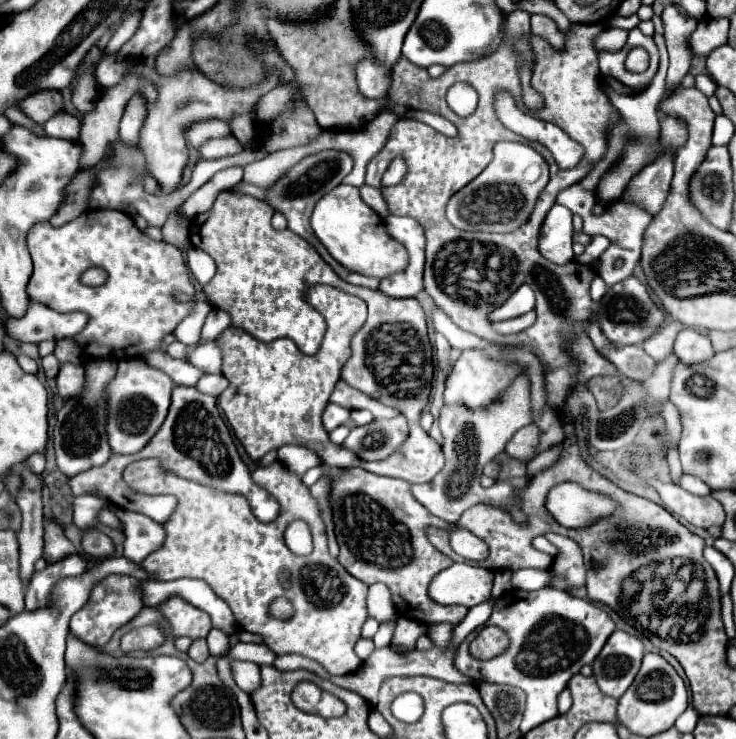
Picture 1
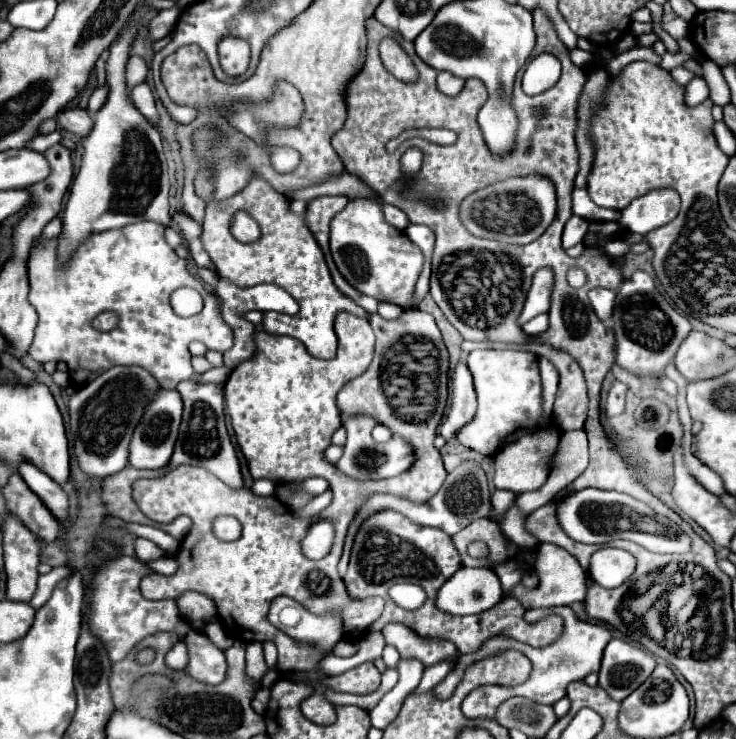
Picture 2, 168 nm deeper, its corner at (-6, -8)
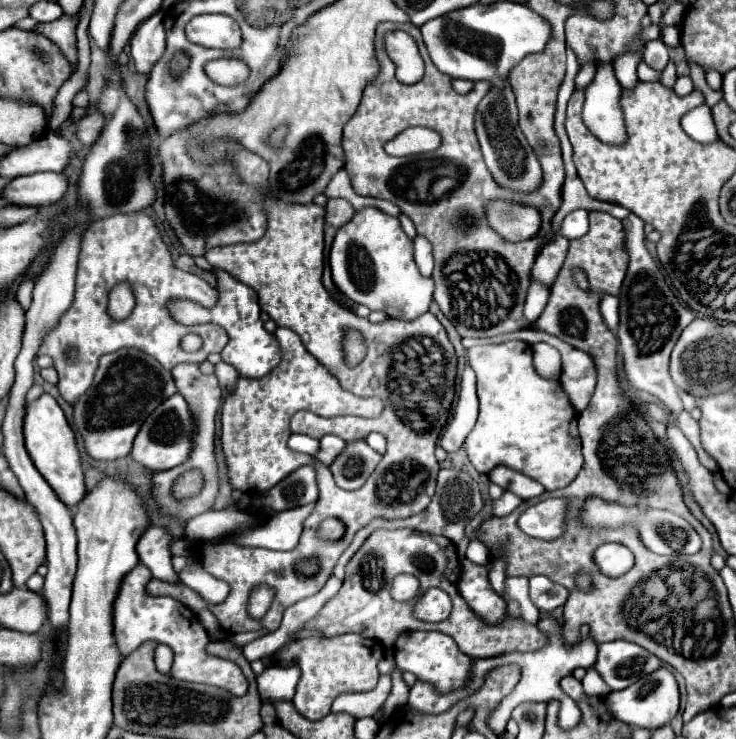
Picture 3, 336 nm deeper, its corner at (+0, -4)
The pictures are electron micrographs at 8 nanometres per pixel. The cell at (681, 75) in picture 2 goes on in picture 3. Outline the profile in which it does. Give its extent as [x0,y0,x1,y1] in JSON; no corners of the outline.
[638,63,660,81]

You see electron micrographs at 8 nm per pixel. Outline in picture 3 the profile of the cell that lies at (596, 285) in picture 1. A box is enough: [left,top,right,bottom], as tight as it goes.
[600,293,618,331]

